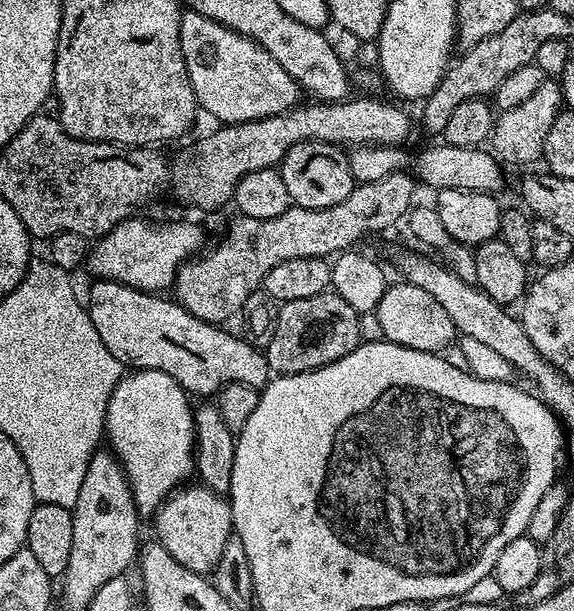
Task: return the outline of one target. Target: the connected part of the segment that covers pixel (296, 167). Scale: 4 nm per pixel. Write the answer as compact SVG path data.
M321 141L294 143L294 147L290 147L290 151L286 151L286 155L281 159L278 168L282 175L282 183L286 183L289 202L307 209L334 207L334 203L342 203L342 199L346 199L346 195L350 195L350 191L356 188L358 184L350 171L348 153Z

